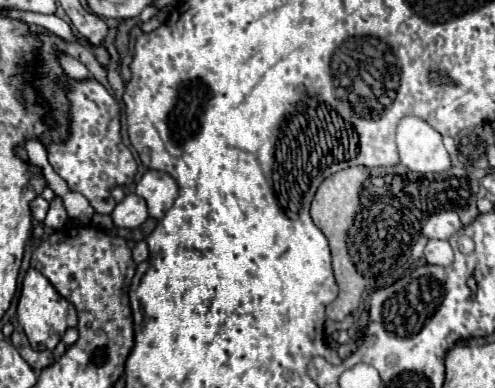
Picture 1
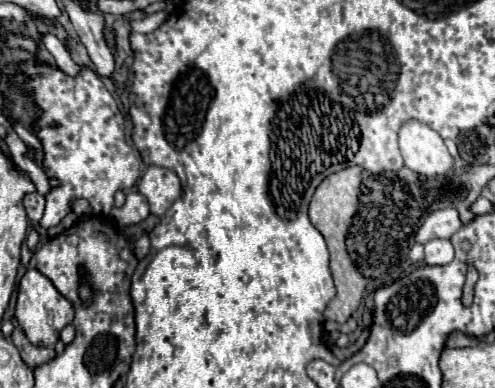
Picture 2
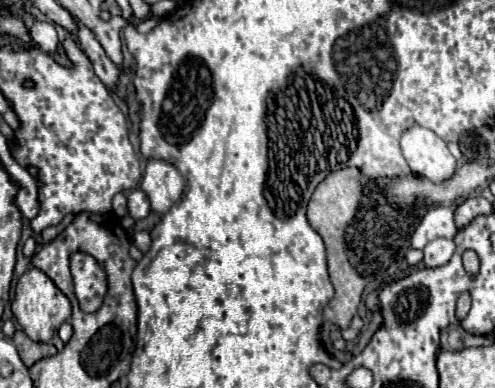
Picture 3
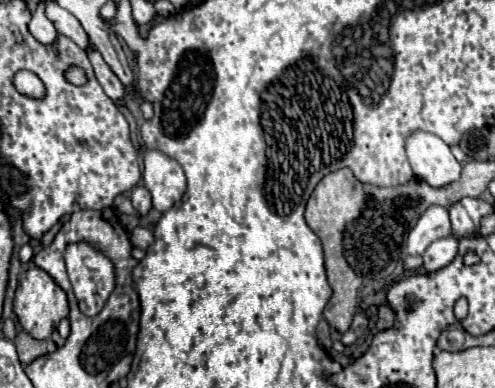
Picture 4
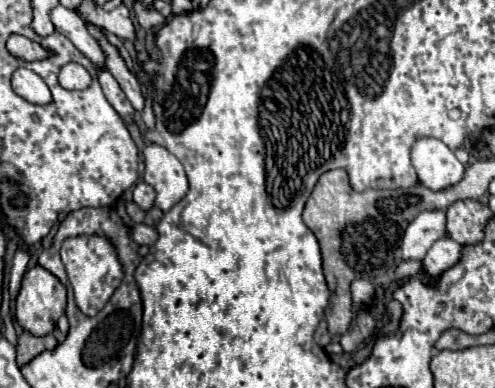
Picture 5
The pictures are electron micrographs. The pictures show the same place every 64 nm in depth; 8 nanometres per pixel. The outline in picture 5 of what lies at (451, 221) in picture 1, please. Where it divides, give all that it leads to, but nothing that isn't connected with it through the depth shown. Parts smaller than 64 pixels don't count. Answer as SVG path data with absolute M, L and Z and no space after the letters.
M426 210L412 220L402 238L402 258L422 260L428 248L446 236L446 214L444 210Z

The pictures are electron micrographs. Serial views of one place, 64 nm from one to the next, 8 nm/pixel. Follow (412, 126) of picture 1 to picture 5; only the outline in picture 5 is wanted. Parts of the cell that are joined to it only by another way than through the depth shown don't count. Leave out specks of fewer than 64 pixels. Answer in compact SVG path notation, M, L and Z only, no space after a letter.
M418 138L412 144L410 156L420 184L430 190L444 190L464 176L464 164L438 138Z

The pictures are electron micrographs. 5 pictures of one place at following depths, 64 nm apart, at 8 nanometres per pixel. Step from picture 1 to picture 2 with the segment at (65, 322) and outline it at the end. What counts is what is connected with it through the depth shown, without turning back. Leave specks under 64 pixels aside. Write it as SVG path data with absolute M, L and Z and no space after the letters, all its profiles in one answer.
M30 268L20 280L18 302L16 302L16 320L20 322L22 330L26 332L28 340L34 346L54 348L54 344L60 340L62 328L72 324L72 320L74 320L74 306L54 288L54 284L44 274Z

